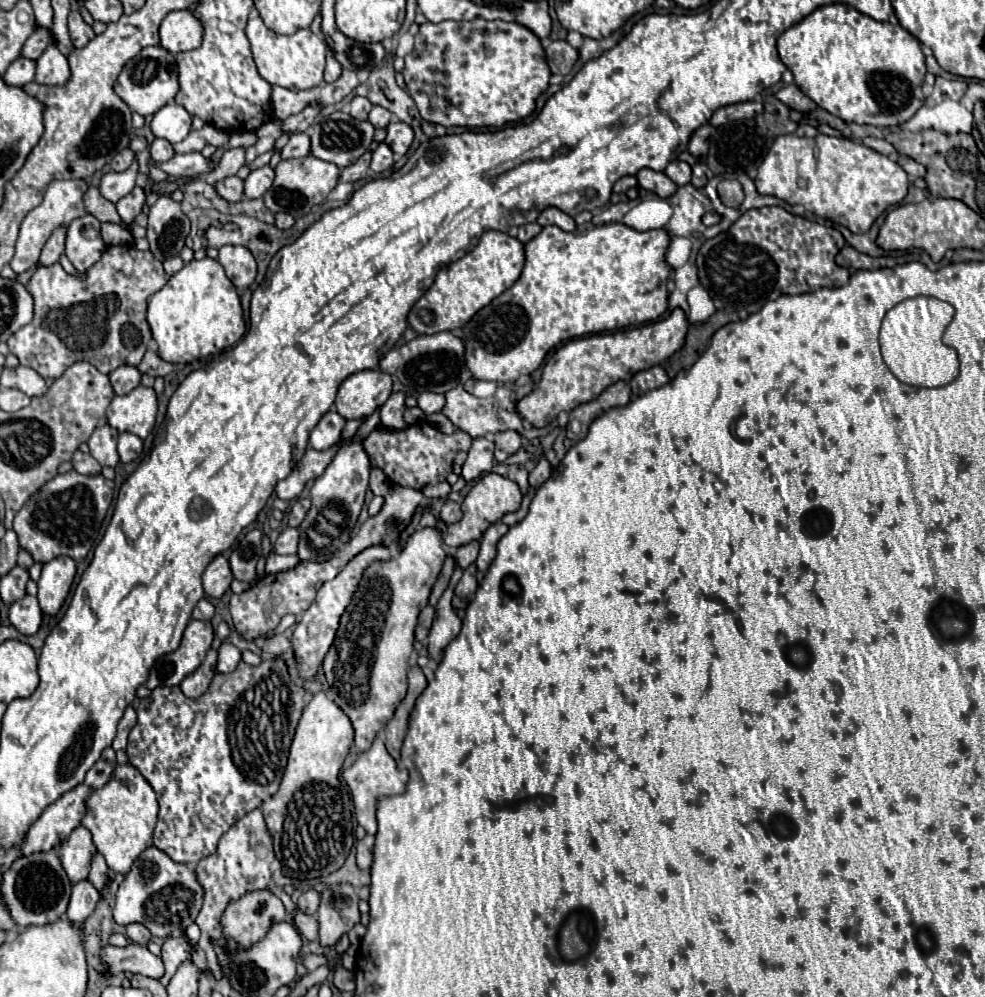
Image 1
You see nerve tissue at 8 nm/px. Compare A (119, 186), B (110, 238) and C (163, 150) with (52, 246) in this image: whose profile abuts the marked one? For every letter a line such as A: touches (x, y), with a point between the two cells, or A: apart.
A: apart
B: apart
C: apart

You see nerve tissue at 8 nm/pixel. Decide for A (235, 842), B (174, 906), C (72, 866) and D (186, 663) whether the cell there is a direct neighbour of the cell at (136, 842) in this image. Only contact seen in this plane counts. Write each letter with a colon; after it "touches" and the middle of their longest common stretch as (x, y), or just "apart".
A: apart
B: touches (137, 857)
C: touches (89, 834)
D: apart

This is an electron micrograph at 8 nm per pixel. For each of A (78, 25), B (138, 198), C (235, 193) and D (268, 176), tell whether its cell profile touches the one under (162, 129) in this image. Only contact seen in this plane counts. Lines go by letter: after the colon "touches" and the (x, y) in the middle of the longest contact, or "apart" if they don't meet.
A: apart
B: apart
C: apart
D: apart

